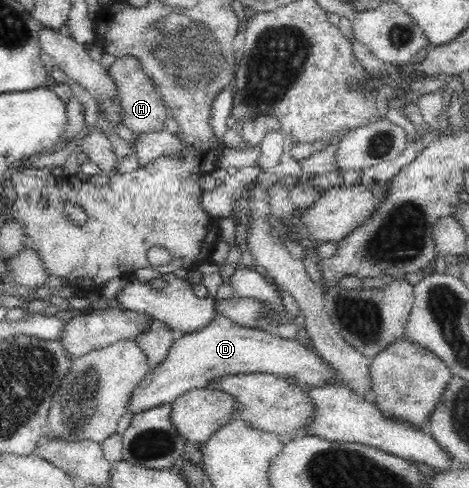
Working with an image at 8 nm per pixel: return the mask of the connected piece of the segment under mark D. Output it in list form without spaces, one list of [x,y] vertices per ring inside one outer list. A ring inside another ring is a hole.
[[[216,317],[199,331],[178,335],[166,359],[137,385],[128,404],[129,412],[136,414],[159,404],[174,403],[190,390],[212,388],[223,377],[247,373],[271,373],[284,379],[296,378],[297,382],[311,389],[325,385],[344,386],[336,370],[299,340],[279,337],[272,330],[242,328],[229,318]]]

